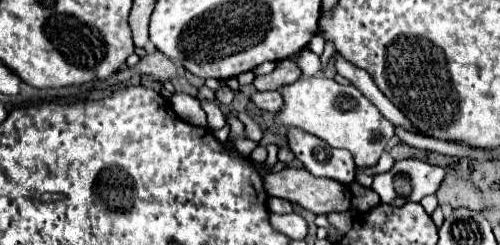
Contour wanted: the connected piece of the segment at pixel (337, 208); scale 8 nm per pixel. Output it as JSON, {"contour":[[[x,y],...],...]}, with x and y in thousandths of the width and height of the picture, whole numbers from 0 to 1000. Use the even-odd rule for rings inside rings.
{"contour":[[[566,686],[558,702],[542,702],[530,718],[530,767],[538,800],[570,808],[586,833],[606,841],[626,873],[658,873],[658,865],[694,865],[702,849],[702,784],[694,759],[678,751],[662,727],[634,727],[622,718],[610,686]]]}

